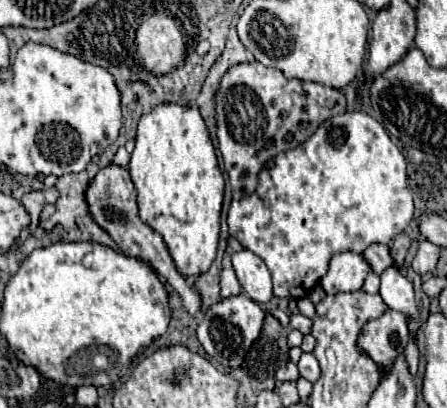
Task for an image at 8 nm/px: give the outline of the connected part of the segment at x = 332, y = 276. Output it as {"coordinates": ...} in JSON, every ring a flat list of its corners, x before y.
{"coordinates":[[344,251,330,259,328,273,322,277,320,285,328,295,340,291,358,291,370,271,370,265,362,253]]}

